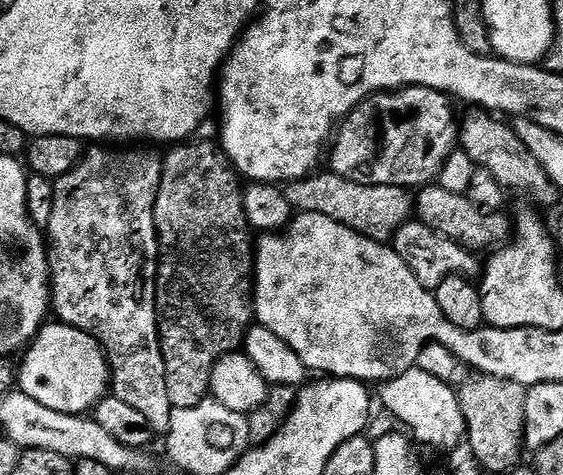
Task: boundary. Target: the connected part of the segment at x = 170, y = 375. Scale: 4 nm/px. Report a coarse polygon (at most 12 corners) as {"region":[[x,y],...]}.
{"region":[[175,144],[155,205],[155,304],[177,410],[255,318],[240,175]]}

